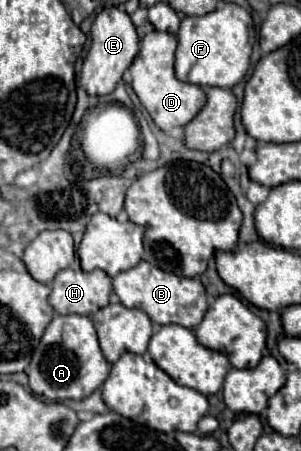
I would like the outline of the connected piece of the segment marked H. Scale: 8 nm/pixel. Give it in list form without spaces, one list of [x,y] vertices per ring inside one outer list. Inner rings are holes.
[[[62,270],[54,278],[48,302],[58,314],[90,316],[110,302],[110,294],[112,280],[106,272]]]

